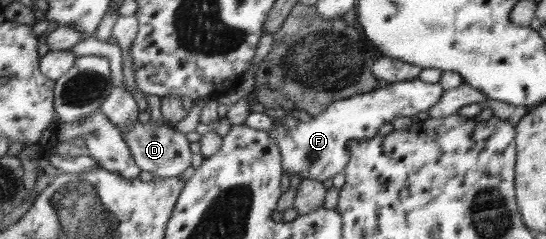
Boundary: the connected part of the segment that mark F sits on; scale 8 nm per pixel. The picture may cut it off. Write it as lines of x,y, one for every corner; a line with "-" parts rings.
418,79
388,84
380,90
333,102
322,114
312,117
308,122
300,121
295,128
288,129
283,123
283,127
274,124
268,132
279,146
284,170
290,178
298,174
302,179
313,178
324,182
344,172
355,144
370,141
378,135
380,126
391,123
395,118
411,117
418,112
428,111
440,101
443,94
443,88
438,83

